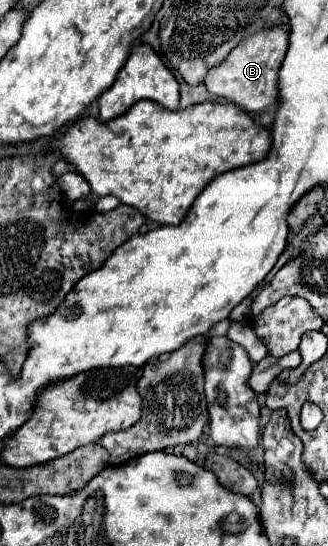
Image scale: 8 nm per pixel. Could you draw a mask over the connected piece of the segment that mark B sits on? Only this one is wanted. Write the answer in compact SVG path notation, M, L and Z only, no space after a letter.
M281 27L263 29L243 39L221 63L211 67L205 77L205 87L211 95L239 105L243 111L263 111L273 105L279 97L279 69L287 53L289 35Z

